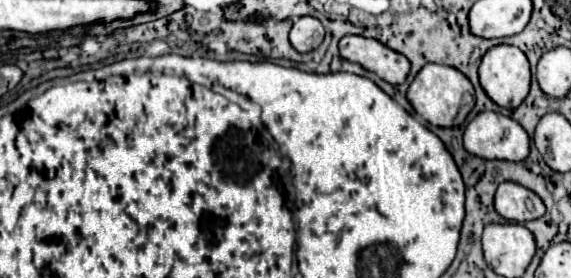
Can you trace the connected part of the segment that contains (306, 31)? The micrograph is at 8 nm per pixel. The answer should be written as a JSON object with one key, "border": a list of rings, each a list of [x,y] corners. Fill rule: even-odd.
{"border":[[[300,17],[290,31],[290,45],[298,53],[314,51],[324,39],[324,27],[314,17]]]}

